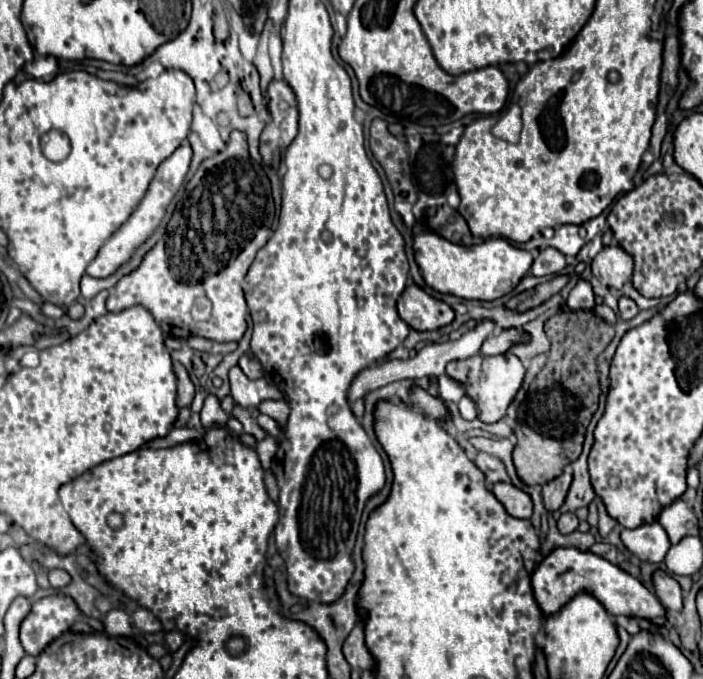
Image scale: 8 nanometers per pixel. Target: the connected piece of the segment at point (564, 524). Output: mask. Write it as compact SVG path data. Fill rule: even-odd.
M571 512L561 514L561 518L557 520L557 526L559 526L559 532L561 532L561 534L571 534L571 532L575 532L575 530L577 530L577 524L579 524L579 520L577 520L577 516L571 514Z

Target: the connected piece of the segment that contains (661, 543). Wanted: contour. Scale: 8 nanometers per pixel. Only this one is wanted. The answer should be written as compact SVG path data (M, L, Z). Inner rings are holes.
M651 522L647 526L637 526L635 530L621 530L621 542L639 560L655 564L663 562L671 546L667 532L657 522Z

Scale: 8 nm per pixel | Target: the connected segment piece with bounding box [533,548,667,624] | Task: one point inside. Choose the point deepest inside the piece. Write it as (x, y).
(565, 572)

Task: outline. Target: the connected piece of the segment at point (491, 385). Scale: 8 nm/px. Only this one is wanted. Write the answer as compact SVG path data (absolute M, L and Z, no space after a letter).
M511 352L501 354L501 356L475 354L475 356L465 358L465 360L449 362L447 376L457 380L465 388L467 396L477 404L477 412L479 412L477 416L481 422L497 422L505 416L509 404L513 402L515 394L519 392L523 378L525 378L525 368L523 368L521 360Z

